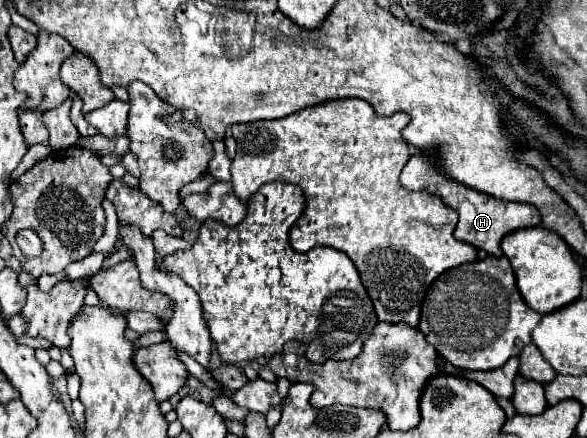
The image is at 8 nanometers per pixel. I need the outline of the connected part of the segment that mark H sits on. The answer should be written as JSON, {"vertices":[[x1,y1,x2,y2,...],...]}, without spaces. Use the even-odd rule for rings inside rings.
{"vertices":[[415,149,415,153,411,155,409,163,405,165,405,169,401,171,401,185,407,191,429,191,439,195,451,209,455,209,459,213,459,223,455,227,455,237,459,241,465,241,477,249,487,251,489,255,501,257,501,239,515,231,515,229,523,229,523,227,535,227,541,223,539,211,533,205,527,203,513,203,513,201,503,201,497,197,491,197,487,193,475,191,471,187,465,187,461,183,457,183,455,179,449,179,435,163,433,155,423,153,421,149]]}

